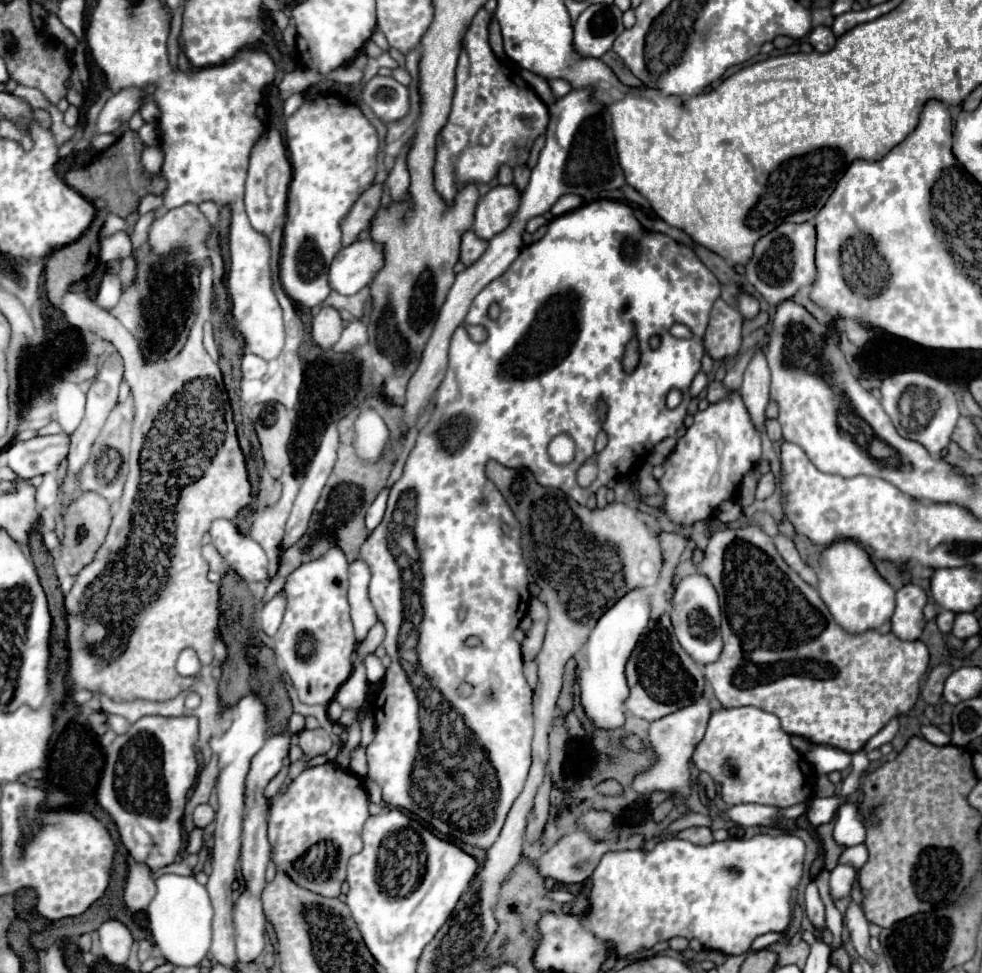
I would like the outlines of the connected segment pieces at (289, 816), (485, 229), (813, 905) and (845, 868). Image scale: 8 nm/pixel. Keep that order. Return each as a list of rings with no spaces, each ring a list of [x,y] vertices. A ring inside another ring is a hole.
[[[332,763],[304,769],[284,795],[272,799],[268,839],[276,867],[300,887],[324,897],[338,897],[348,859],[362,851],[360,835],[368,815],[368,795],[358,777]]]
[[[514,185],[494,187],[484,195],[484,199],[480,199],[476,207],[474,233],[480,239],[490,241],[494,235],[498,235],[508,227],[514,213],[518,211],[518,205],[520,205],[520,193]]]
[[[814,881],[806,887],[806,915],[818,931],[824,929],[824,903],[818,895],[818,887]]]
[[[836,865],[830,871],[830,897],[832,899],[848,897],[854,881],[856,881],[856,871],[850,865]]]

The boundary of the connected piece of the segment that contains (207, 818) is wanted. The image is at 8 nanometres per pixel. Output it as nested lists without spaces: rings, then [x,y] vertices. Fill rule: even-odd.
[[[208,803],[198,805],[194,809],[194,815],[192,817],[194,817],[194,825],[196,827],[206,827],[206,825],[210,825],[214,821],[214,809]]]

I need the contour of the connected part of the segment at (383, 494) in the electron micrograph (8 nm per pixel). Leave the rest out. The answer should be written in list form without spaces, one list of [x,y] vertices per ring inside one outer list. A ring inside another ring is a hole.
[[[384,487],[384,489],[380,491],[380,495],[374,499],[374,503],[370,505],[368,515],[366,515],[366,527],[368,527],[368,531],[374,531],[374,529],[376,529],[376,525],[382,521],[384,511],[386,511],[388,495],[390,495],[390,487]]]

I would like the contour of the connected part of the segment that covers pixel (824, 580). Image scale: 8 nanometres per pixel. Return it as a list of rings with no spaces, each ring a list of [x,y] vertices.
[[[840,539],[826,545],[820,553],[816,575],[818,575],[816,589],[820,593],[820,599],[826,603],[834,621],[846,633],[856,635],[868,629],[878,629],[892,617],[896,591],[888,585],[888,581],[882,579],[870,555],[858,543],[850,539]]]

